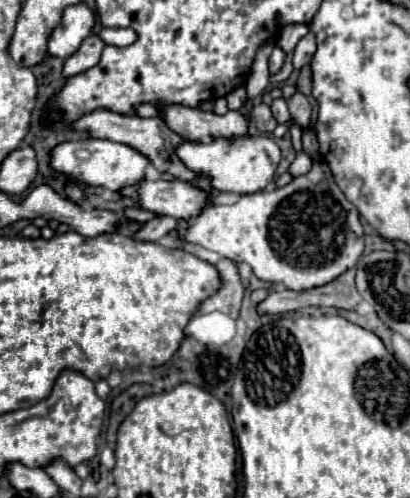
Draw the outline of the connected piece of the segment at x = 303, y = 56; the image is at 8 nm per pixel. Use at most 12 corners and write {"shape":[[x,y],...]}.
{"shape":[[309,33],[295,47],[293,67],[301,69],[315,55],[315,35]]}

